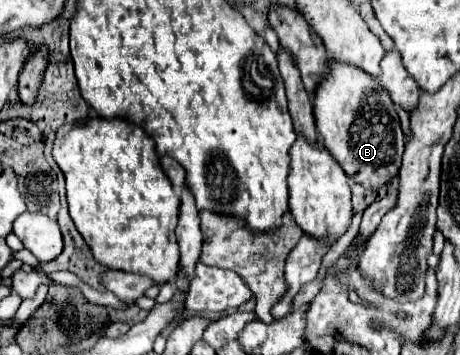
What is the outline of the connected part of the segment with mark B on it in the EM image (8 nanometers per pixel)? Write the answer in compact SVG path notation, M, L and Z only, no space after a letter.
M329 61L329 63L331 63L331 73L323 83L319 83L313 95L313 113L323 145L327 147L327 151L331 151L331 155L335 155L335 161L343 167L343 171L353 183L375 191L387 187L399 173L401 157L405 149L405 133L399 125L395 103L391 101L387 91L381 89L379 81L367 75L365 71L337 61Z

